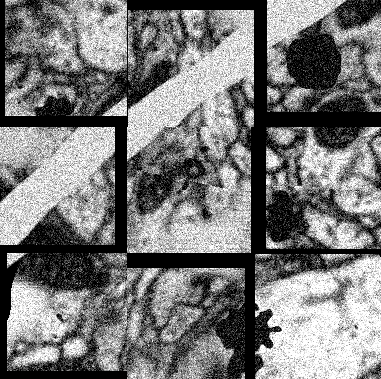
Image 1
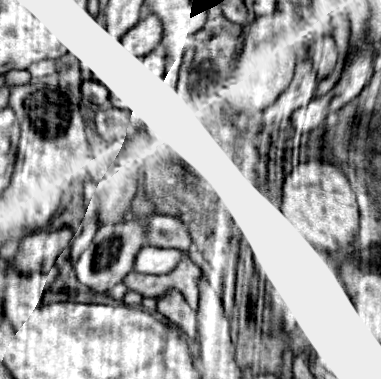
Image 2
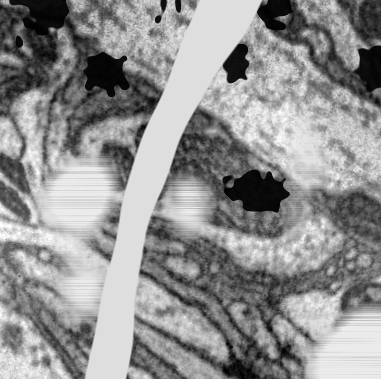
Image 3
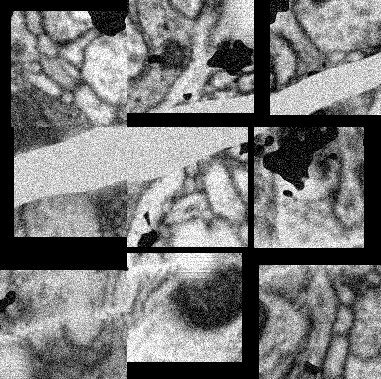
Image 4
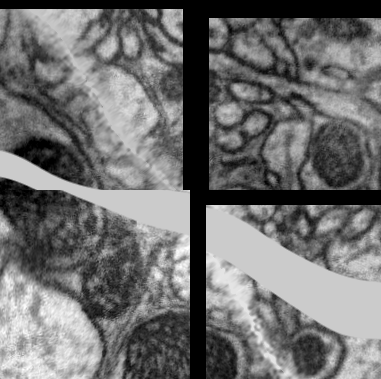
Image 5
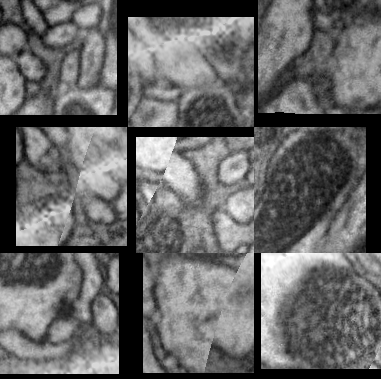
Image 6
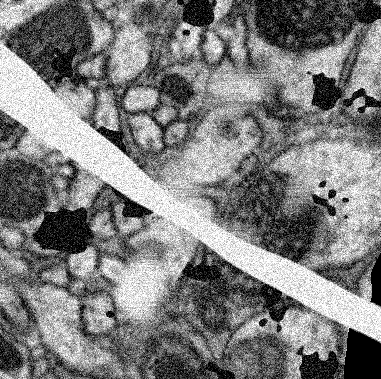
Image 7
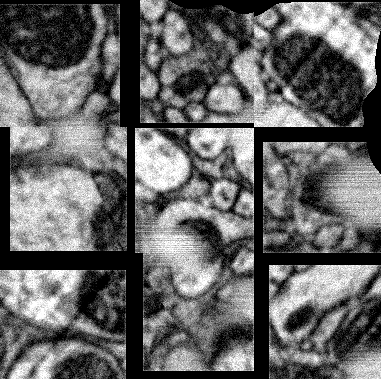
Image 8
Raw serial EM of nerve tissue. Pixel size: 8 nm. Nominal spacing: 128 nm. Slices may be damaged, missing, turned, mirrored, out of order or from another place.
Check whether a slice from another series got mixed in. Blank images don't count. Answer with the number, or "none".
3

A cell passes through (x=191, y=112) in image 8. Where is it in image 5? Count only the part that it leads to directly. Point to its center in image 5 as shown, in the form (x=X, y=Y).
(x=229, y=114)

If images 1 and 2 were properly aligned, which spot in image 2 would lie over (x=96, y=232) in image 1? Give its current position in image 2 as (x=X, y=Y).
(x=309, y=222)

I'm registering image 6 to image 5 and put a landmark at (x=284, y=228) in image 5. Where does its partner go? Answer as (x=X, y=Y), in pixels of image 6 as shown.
(x=29, y=47)

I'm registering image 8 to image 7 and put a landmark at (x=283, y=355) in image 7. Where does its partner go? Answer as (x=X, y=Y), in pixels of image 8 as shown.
(x=66, y=375)

